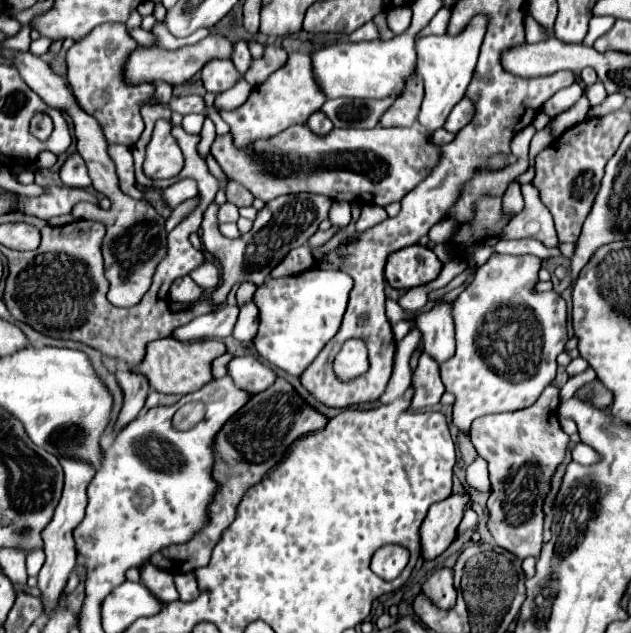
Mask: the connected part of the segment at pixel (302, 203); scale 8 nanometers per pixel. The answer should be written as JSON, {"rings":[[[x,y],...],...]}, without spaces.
{"rings":[[[316,194],[278,196],[270,202],[266,202],[266,206],[262,210],[258,210],[256,220],[254,220],[252,228],[246,234],[232,240],[232,238],[222,236],[220,230],[214,224],[208,226],[208,208],[206,208],[204,220],[202,220],[202,232],[204,232],[202,234],[202,244],[204,244],[206,254],[212,256],[220,264],[220,270],[222,270],[222,284],[210,296],[212,308],[216,310],[218,306],[224,304],[224,300],[226,300],[226,296],[232,290],[234,284],[252,282],[252,284],[260,286],[268,278],[272,268],[278,266],[278,262],[292,248],[304,246],[308,242],[308,238],[316,232],[316,228],[320,224],[320,218],[324,218],[324,208],[316,208]]]}

